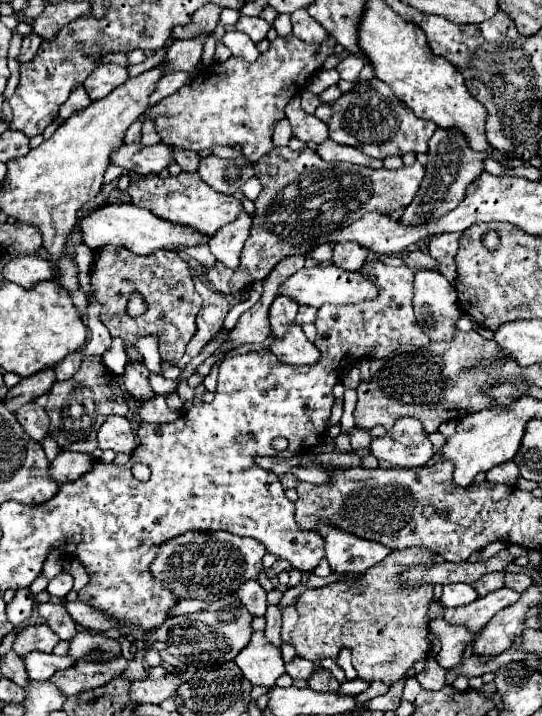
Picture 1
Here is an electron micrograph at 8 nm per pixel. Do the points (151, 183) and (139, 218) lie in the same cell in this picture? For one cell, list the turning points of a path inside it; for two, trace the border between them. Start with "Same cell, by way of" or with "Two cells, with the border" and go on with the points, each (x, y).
Two cells, with the border (127, 199), (132, 204), (149, 210), (162, 220), (167, 220), (179, 227), (188, 227), (198, 234), (209, 237), (209, 239)

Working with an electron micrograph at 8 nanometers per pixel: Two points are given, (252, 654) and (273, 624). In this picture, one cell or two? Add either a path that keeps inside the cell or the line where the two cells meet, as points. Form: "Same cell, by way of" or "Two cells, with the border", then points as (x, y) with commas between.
Two cells, with the border (264, 632), (265, 635), (274, 643), (274, 646), (277, 646), (277, 649), (281, 649)

